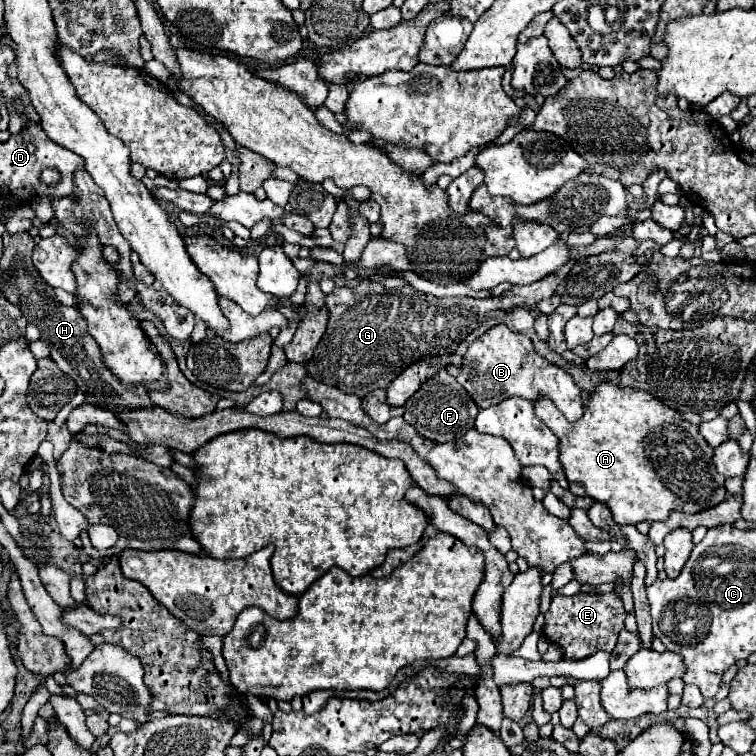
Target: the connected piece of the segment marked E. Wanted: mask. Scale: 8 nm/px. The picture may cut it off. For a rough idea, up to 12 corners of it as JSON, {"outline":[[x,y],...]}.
{"outline":[[617,593],[555,595],[543,633],[565,659],[611,653]]}

